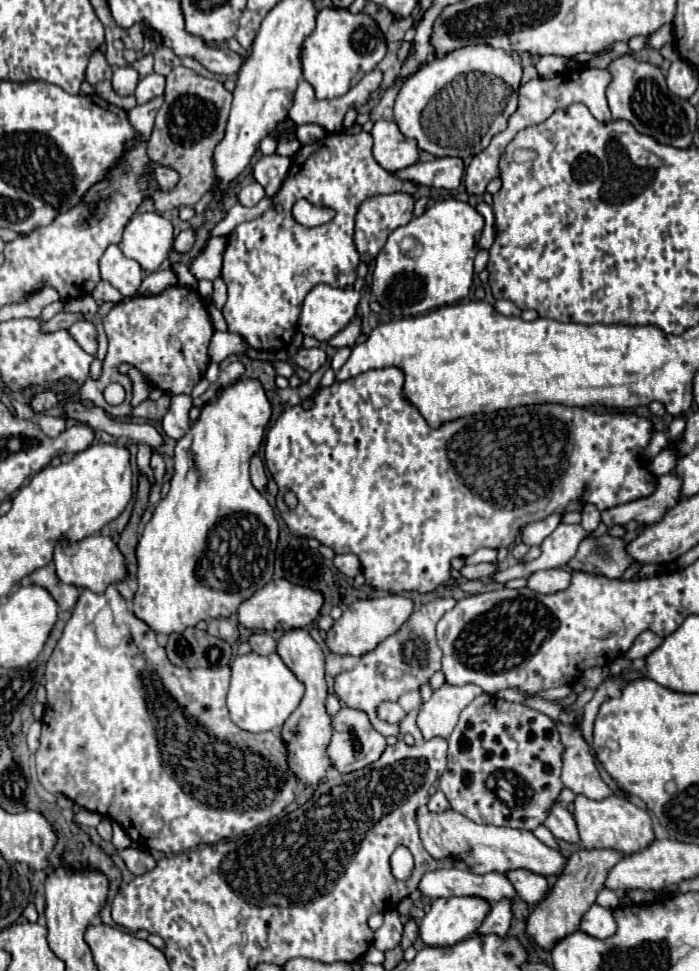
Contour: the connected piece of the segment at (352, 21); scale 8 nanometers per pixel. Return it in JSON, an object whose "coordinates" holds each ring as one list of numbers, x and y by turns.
{"coordinates":[[325,8,317,14,315,30,303,40,303,78,313,86,319,100,341,96,381,62,385,50,385,38,371,16,351,14,345,8]]}

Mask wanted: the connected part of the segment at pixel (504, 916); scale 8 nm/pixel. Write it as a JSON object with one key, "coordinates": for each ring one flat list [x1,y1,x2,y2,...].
{"coordinates":[[501,900,491,904,489,914,485,916,483,924,479,926,479,930,475,934,485,936,485,934,495,934,495,936,505,936,511,924,511,902,509,900]]}

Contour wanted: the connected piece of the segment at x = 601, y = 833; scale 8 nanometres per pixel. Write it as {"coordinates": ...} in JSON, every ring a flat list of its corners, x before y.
{"coordinates":[[611,794,603,800,589,800,587,796,577,796,573,816,585,848,617,848,623,854,631,854,643,850,655,840,653,820,649,812,617,794]]}

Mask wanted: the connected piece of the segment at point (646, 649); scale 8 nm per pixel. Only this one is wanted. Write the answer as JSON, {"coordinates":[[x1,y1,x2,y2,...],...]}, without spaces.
{"coordinates":[[645,630,643,634,637,636,637,640,633,642,633,646,629,648,629,652,627,652,625,656,631,658,631,660,635,660,635,658,645,658,645,656,649,656,661,642,663,642,661,636,657,636,657,634,651,632,651,630]]}

